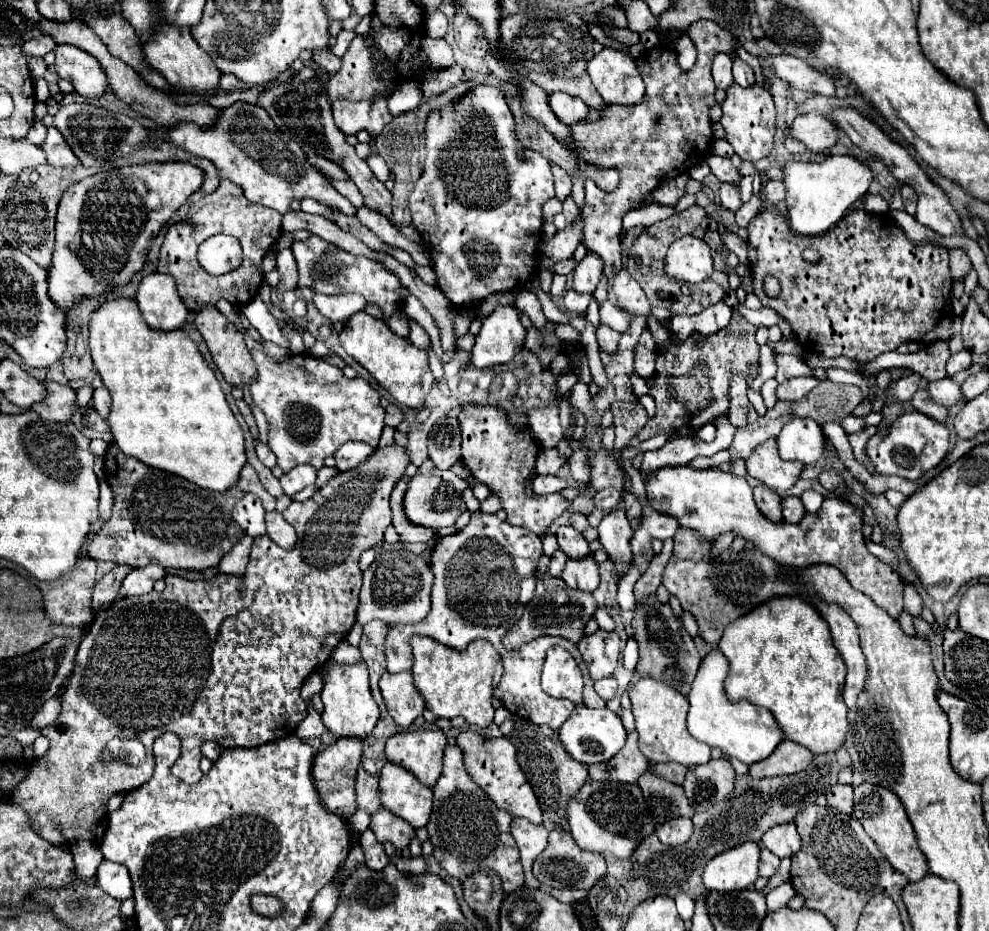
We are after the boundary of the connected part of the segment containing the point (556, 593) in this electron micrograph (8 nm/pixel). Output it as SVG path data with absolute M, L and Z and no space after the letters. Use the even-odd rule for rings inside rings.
M543 556L539 560L539 578L537 578L537 590L531 600L531 604L525 608L521 622L517 622L515 628L511 628L503 636L503 646L507 648L519 648L521 644L539 638L539 636L561 636L571 640L573 644L579 644L579 640L585 636L583 626L593 618L597 610L597 602L591 594L571 590L561 578L551 578L547 574L549 568L549 556Z

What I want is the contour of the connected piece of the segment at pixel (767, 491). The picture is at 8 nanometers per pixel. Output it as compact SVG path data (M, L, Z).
M755 486L753 494L755 494L755 504L761 510L761 514L767 516L769 520L781 524L783 522L781 498L771 488L767 488L767 486Z

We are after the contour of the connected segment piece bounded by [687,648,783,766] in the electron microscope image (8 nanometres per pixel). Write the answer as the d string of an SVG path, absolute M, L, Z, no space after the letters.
M717 648L711 650L709 656L701 662L697 678L689 692L687 728L697 740L709 746L717 746L725 756L737 758L749 766L771 756L771 752L783 740L783 732L779 730L779 724L775 722L773 714L767 708L756 706L747 700L736 702L727 700L723 690L723 680L727 672L729 672L727 658Z

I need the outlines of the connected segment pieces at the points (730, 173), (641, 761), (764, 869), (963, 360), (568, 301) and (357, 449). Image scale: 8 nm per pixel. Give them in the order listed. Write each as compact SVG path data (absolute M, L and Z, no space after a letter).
M709 156L707 164L711 168L711 172L721 180L721 182L735 182L735 186L739 186L739 170L733 166L733 162L729 158L721 158L721 156Z
M629 732L627 744L623 750L609 760L607 764L591 764L589 776L593 780L605 782L605 780L617 780L617 782L637 782L637 778L649 770L647 758L643 758L639 744L637 744L637 732Z
M763 848L761 850L761 862L759 862L759 874L763 878L771 878L777 872L777 868L779 868L779 858L773 852L769 852L767 848Z
M961 350L957 354L951 354L949 362L947 362L947 374L955 376L961 370L969 370L971 368L971 354L967 354L967 350Z
M567 290L567 292L565 292L565 308L567 308L569 312L585 314L589 302L591 302L591 294L579 294L579 292L575 292L575 290Z
M345 442L335 454L333 454L333 458L335 458L335 468L337 470L351 470L351 468L355 468L355 466L359 466L361 462L365 462L369 456L373 454L373 448L371 446L367 446L367 444L363 444L363 442Z

